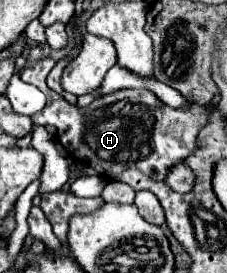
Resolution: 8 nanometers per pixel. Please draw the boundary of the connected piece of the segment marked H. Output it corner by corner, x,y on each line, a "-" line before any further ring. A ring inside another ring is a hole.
43,58
27,66
21,74
23,82
37,86
47,96
47,106
33,116
33,122
39,126
55,126
61,146
73,160
91,166
97,174
121,174
127,168
137,168
151,174
153,180
163,180
173,164
183,162
187,154
191,154
197,134
209,122
209,106
189,104
187,108
171,108
153,92
133,88
105,94
85,108
73,106
45,84
49,68
53,66
53,58

